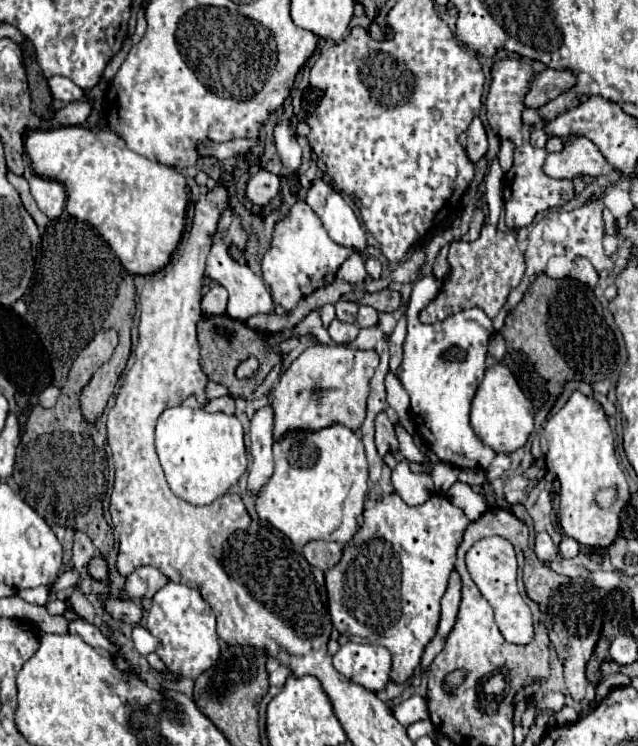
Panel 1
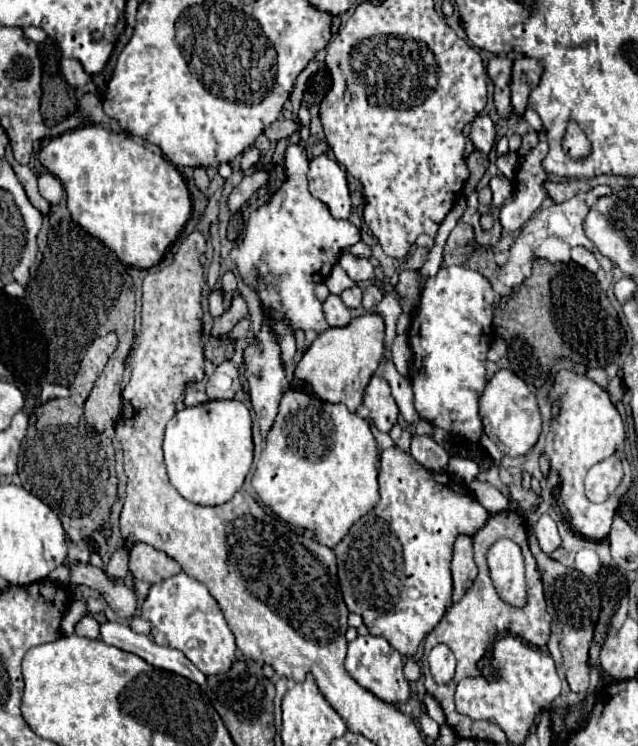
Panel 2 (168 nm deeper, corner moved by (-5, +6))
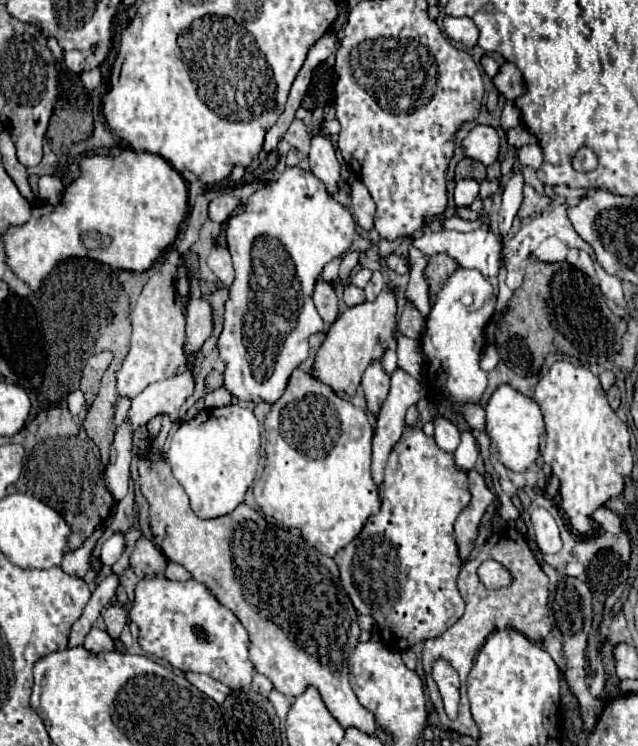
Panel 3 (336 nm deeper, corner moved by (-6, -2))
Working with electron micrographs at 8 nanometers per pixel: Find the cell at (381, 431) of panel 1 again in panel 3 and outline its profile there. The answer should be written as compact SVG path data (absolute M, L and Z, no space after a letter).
M380 361L370 363L368 369L364 371L362 389L364 389L370 413L378 413L378 409L380 409L380 405L386 399L388 389L390 389L390 375L382 369Z

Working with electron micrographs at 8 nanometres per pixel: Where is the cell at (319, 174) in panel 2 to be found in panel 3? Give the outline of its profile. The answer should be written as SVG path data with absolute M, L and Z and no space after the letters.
M312 135L310 139L310 171L326 185L330 193L336 191L340 179L340 163L334 145L326 135Z

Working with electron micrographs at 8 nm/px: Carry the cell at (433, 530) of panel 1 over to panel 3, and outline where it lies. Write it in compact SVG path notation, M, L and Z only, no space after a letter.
M404 427L400 441L394 445L382 483L380 513L370 517L362 533L334 561L340 569L342 587L362 615L372 615L380 627L382 639L396 651L406 651L414 643L442 635L464 613L464 601L456 587L462 567L454 539L454 521L470 501L468 475L454 463L454 453L438 449L434 437L424 435L420 427Z

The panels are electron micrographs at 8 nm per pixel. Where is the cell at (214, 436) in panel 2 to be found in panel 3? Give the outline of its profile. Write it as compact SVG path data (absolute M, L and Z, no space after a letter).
M226 405L220 409L202 409L192 421L184 421L170 439L168 463L172 467L172 475L184 487L190 497L192 511L200 519L216 519L232 513L246 495L246 489L252 485L260 459L260 423L254 413L240 405Z

